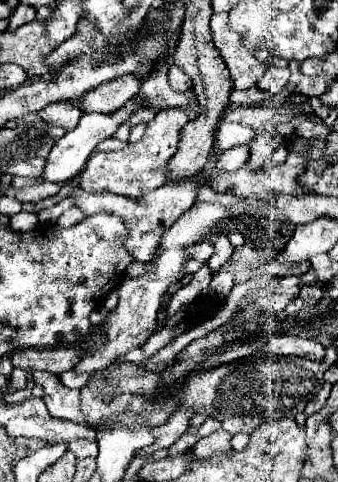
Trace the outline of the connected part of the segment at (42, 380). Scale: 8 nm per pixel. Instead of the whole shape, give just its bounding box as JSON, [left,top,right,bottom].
[32,371,88,425]

